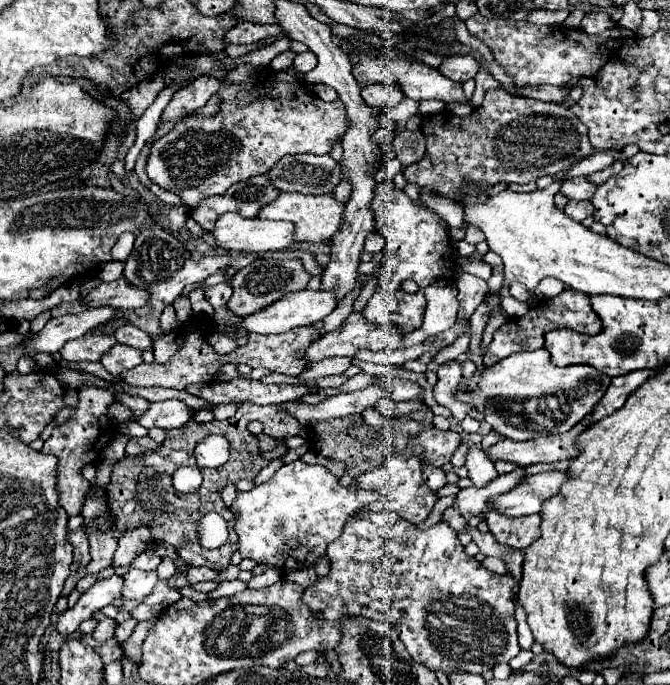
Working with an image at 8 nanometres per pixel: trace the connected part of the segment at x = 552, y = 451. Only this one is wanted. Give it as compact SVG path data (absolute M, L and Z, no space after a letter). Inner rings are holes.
M583 419L581 423L577 423L571 431L563 435L547 435L547 437L523 441L523 443L505 439L497 445L491 445L489 451L485 451L485 455L489 457L489 461L501 459L501 461L511 461L519 467L527 467L533 463L553 463L561 459L571 459L579 453L575 447L575 441L579 433L587 429L587 423L589 419Z

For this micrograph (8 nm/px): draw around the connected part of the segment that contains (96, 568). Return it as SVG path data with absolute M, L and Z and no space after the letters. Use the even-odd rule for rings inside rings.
M87 529L89 543L91 543L91 563L89 563L89 575L99 575L105 567L111 567L113 553L117 549L117 539L113 531L93 531Z

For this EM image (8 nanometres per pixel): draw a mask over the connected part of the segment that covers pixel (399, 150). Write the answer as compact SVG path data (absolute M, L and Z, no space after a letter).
M405 129L389 141L389 147L393 149L393 153L401 161L401 165L407 167L425 155L425 137L421 131Z

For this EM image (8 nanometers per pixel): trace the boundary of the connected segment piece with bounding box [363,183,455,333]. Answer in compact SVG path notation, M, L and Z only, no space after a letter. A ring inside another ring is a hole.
M381 183L375 189L371 211L375 217L375 231L379 231L385 239L383 263L377 273L377 289L363 309L363 317L369 323L393 325L403 333L415 331L423 323L425 311L425 295L423 289L415 293L407 293L401 289L405 281L417 283L417 287L427 287L437 281L455 281L455 249L449 243L447 223L433 211L417 205L409 199L401 189L391 187L389 183Z

